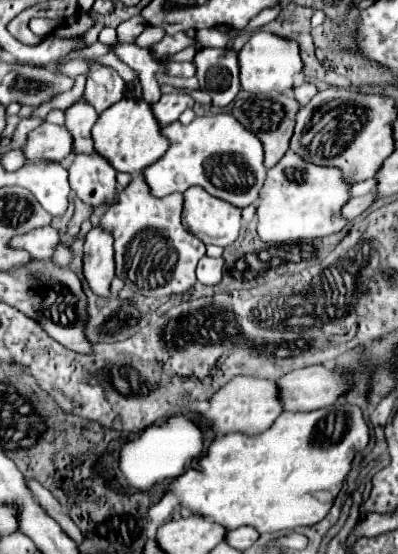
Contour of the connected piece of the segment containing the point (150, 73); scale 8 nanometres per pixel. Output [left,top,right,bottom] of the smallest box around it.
[98,27,160,104]

